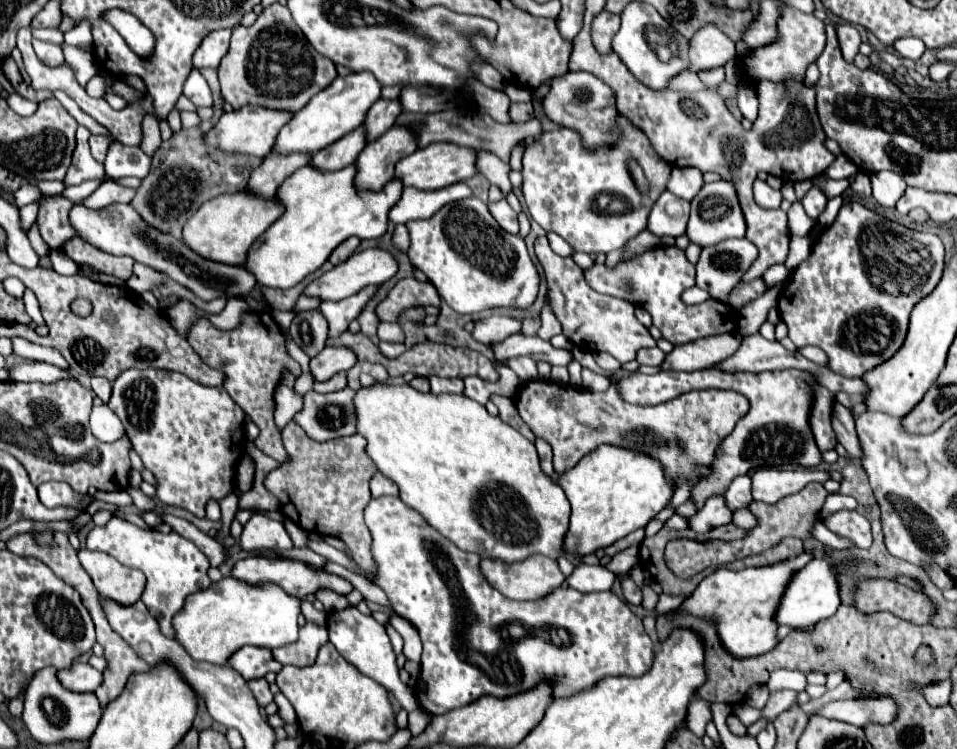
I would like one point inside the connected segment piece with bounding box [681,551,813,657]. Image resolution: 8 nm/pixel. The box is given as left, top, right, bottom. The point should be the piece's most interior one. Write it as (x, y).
(744, 603)

